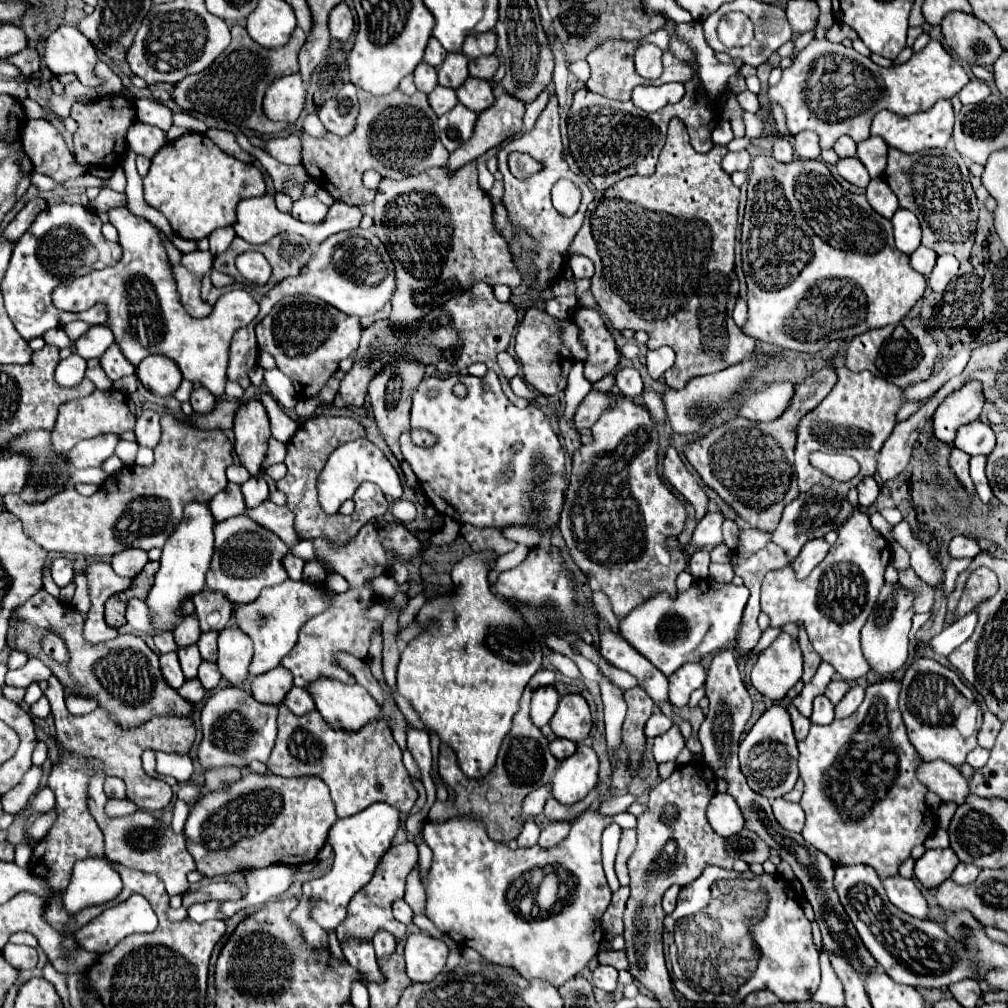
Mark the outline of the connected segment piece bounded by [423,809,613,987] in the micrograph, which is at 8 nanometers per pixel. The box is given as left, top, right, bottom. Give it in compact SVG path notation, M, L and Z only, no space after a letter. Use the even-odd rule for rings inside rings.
M587 809L573 821L571 833L559 845L551 849L543 849L535 845L529 849L511 851L505 843L491 841L485 833L485 827L481 827L479 821L471 817L449 819L447 823L427 821L427 825L423 827L423 839L433 851L433 865L429 869L429 877L425 883L425 891L427 891L425 915L435 923L439 931L443 931L445 935L451 935L457 941L457 945L473 947L491 963L517 969L527 981L545 979L551 985L559 987L567 979L575 977L583 967L587 967L587 963L599 953L601 943L603 943L603 931L599 929L599 923L601 923L601 915L611 903L611 889L607 885L605 871L601 865L601 833L609 823L613 823L611 817L601 815L599 811ZM545 865L565 867L569 873L575 875L577 887L575 887L571 903L563 907L557 915L549 915L547 919L527 921L513 911L509 889L515 883L515 879L519 879L519 875L535 867L545 867Z

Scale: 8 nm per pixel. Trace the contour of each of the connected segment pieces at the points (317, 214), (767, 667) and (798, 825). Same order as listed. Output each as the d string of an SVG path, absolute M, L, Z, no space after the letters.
M301 197L299 201L295 201L291 215L303 223L319 223L325 219L327 207L317 201L317 197Z
M781 633L765 651L759 653L751 669L753 687L773 701L785 699L787 691L801 679L803 655L799 641Z
M775 799L773 813L775 813L775 819L779 821L779 825L789 831L801 831L805 825L805 813L797 803L789 803L785 799Z

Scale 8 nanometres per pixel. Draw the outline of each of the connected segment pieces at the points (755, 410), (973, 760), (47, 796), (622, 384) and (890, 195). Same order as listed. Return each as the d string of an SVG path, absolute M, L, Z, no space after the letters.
M775 383L755 395L751 395L739 409L741 417L751 421L775 421L785 413L795 395L791 383Z
M975 747L975 749L967 755L967 763L969 763L973 769L979 769L981 765L985 765L987 759L989 759L989 751L983 749L983 747Z
M41 789L35 797L35 801L31 803L31 811L27 811L29 815L31 813L45 813L49 809L55 807L55 793L51 789Z
M625 367L625 369L619 369L617 371L617 389L629 397L629 399L635 399L641 395L643 391L643 381L637 373L637 369L631 369L631 367Z
M871 179L871 183L867 185L865 191L867 191L869 205L879 215L883 215L885 219L891 219L893 213L899 209L899 203L897 203L895 193L889 189L889 185L885 185L883 179Z

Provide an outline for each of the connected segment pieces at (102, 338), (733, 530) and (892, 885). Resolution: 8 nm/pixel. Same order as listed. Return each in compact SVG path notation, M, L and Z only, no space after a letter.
M93 325L89 327L87 333L83 333L77 341L75 341L75 351L83 357L83 359L91 359L91 357L101 357L105 353L105 349L113 343L113 331L107 325Z
M729 519L723 521L723 541L725 541L725 545L731 551L737 549L737 543L739 543L739 527L733 521L729 521Z
M901 875L897 877L889 877L883 881L883 887L887 891L889 901L905 911L911 917L917 919L929 919L929 905L925 901L925 897L921 895L919 887L913 883L913 879L905 879Z

